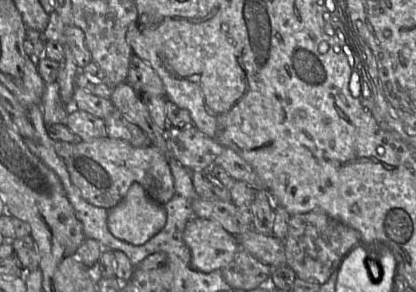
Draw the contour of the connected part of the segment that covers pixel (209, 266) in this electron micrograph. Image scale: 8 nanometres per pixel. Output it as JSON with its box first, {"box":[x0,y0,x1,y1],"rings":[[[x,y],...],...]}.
{"box":[183,216,239,273],"rings":[[[193,216],[183,231],[191,265],[202,273],[223,269],[239,248],[237,238],[215,221]]]}

